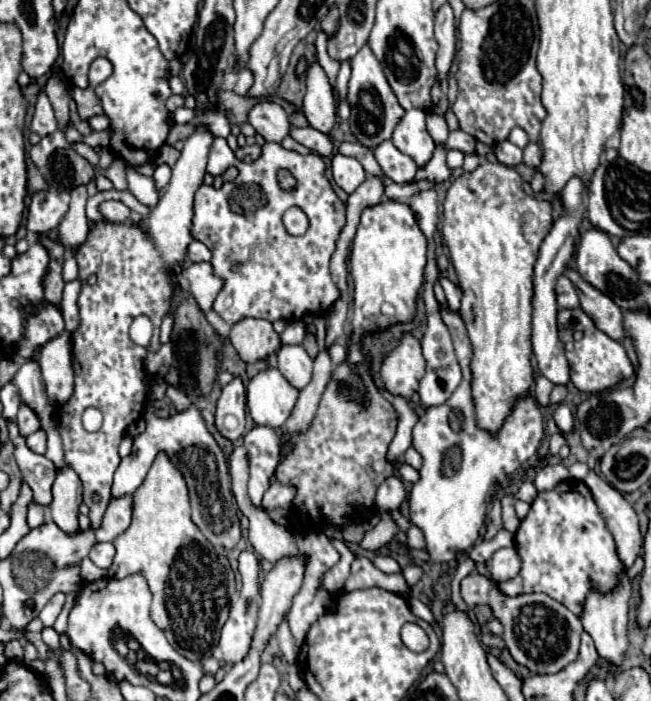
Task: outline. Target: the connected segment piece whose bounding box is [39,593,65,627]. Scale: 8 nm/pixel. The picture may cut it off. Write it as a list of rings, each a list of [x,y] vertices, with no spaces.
[[[59,593],[59,595],[53,595],[53,597],[51,597],[51,601],[43,607],[43,611],[39,613],[39,617],[41,617],[41,621],[43,621],[43,625],[45,625],[45,627],[53,627],[53,623],[55,623],[55,619],[57,619],[57,615],[61,613],[63,603],[65,603],[65,595],[63,595],[63,593]]]

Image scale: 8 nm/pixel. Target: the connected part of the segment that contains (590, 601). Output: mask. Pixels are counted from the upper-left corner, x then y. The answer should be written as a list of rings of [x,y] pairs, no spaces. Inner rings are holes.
[[[621,575],[619,585],[615,587],[615,591],[607,593],[607,595],[599,595],[599,593],[591,593],[587,597],[585,609],[581,613],[581,621],[585,631],[591,635],[595,649],[599,653],[601,659],[605,659],[609,665],[619,667],[625,659],[627,647],[629,647],[629,637],[627,637],[627,613],[629,613],[629,601],[631,601],[631,581],[627,579],[627,575]]]

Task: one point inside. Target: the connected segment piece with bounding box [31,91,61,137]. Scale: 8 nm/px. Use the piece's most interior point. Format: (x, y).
(44, 122)

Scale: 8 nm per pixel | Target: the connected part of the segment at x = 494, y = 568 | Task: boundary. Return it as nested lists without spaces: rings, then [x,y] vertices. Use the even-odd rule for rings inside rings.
[[[513,547],[509,549],[497,549],[491,557],[491,577],[501,583],[507,579],[513,579],[519,573],[519,555]]]

